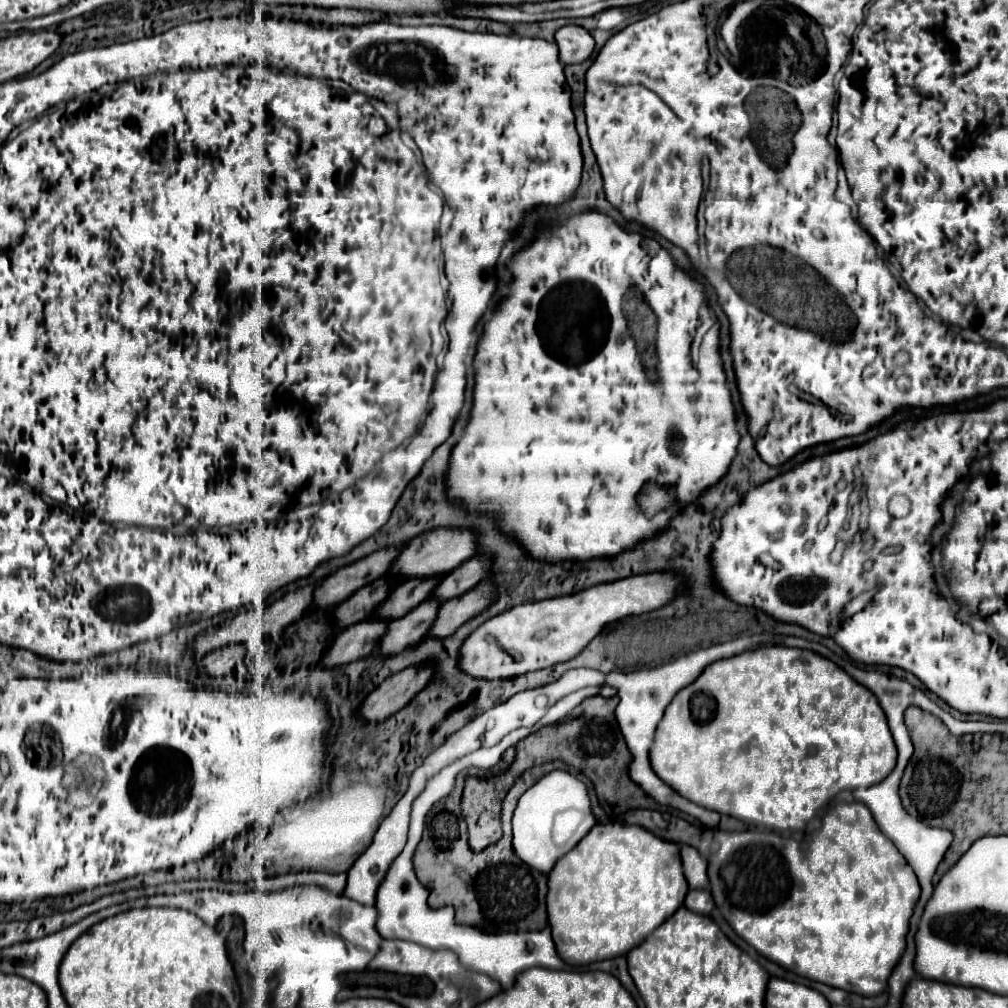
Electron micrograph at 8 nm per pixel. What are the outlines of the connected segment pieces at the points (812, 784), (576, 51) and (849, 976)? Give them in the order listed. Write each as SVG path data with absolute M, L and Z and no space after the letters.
M761 646L749 652L737 654L733 658L725 658L725 660L717 660L709 664L693 684L677 692L677 696L671 700L671 704L667 706L657 726L655 740L649 750L649 760L657 776L661 776L665 784L673 786L673 790L685 796L687 800L693 800L695 804L701 804L707 810L727 814L727 816L733 816L737 820L751 822L751 824L763 824L769 830L781 832L781 830L805 830L807 822L815 816L815 812L823 808L837 792L881 782L885 776L889 776L889 772L893 770L893 764L897 762L895 752L897 748L893 744L893 736L887 728L885 712L881 710L877 698L865 686L857 684L851 676L847 676L843 668L839 668L831 660L811 650L785 648L785 646Z
M563 26L555 34L555 42L559 46L559 60L563 64L581 64L587 60L595 48L593 36L581 26Z
M837 802L837 804L833 804L827 810L827 814L823 816L823 826L811 836L809 842L807 842L807 836L803 840L793 840L793 838L781 838L775 832L757 832L757 830L725 832L719 828L711 830L711 828L703 828L703 826L693 826L683 818L651 814L651 810L631 810L631 812L623 814L623 822L641 824L643 828L651 830L653 834L657 834L659 838L663 838L667 842L681 842L681 844L689 844L689 846L697 848L701 852L701 856L707 860L707 878L709 878L709 886L711 886L711 896L713 896L715 906L719 908L721 916L737 932L737 936L741 936L749 946L753 946L767 960L771 960L771 962L779 964L781 968L791 970L799 976L805 976L809 980L817 980L817 982L823 982L827 986L855 992L861 996L877 996L885 990L885 982L889 978L889 972L893 972L893 964L897 964L897 956L901 956L901 948L905 948L907 924L909 924L909 918L913 914L913 908L915 908L915 902L919 896L919 884L917 884L915 872L909 868L909 864L899 854L895 844L877 828L877 824L875 824L875 820L865 804L861 804L861 802L851 802L851 804Z

